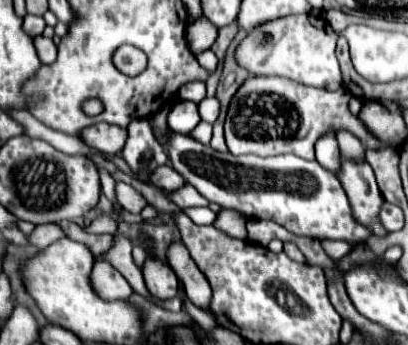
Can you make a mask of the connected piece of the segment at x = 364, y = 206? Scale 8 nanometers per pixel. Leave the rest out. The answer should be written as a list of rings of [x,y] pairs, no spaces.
[[[343,160],[339,180],[349,196],[353,218],[361,226],[369,228],[373,236],[387,236],[389,232],[383,228],[383,224],[379,220],[379,210],[385,200],[379,192],[371,166]]]

